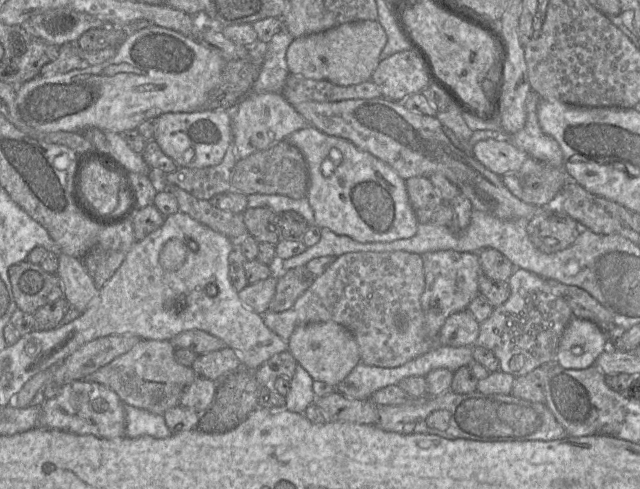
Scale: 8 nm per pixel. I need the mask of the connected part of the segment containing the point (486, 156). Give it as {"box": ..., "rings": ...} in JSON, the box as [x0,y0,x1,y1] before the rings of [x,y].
{"box":[472,139,529,176],"rings":[[[486,139],[477,142],[472,156],[491,172],[503,176],[517,172],[529,155],[506,140]]]}

